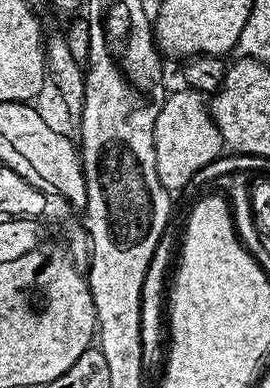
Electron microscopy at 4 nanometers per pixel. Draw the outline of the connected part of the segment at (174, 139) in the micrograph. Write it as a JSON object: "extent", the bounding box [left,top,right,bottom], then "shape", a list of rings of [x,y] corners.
{"extent":[154,90,224,193],"shape":[[[187,90],[167,94],[162,102],[160,117],[156,117],[154,130],[156,145],[156,173],[160,173],[160,185],[171,193],[182,191],[221,151],[224,151],[220,129],[210,118],[210,109],[204,95]]]}

